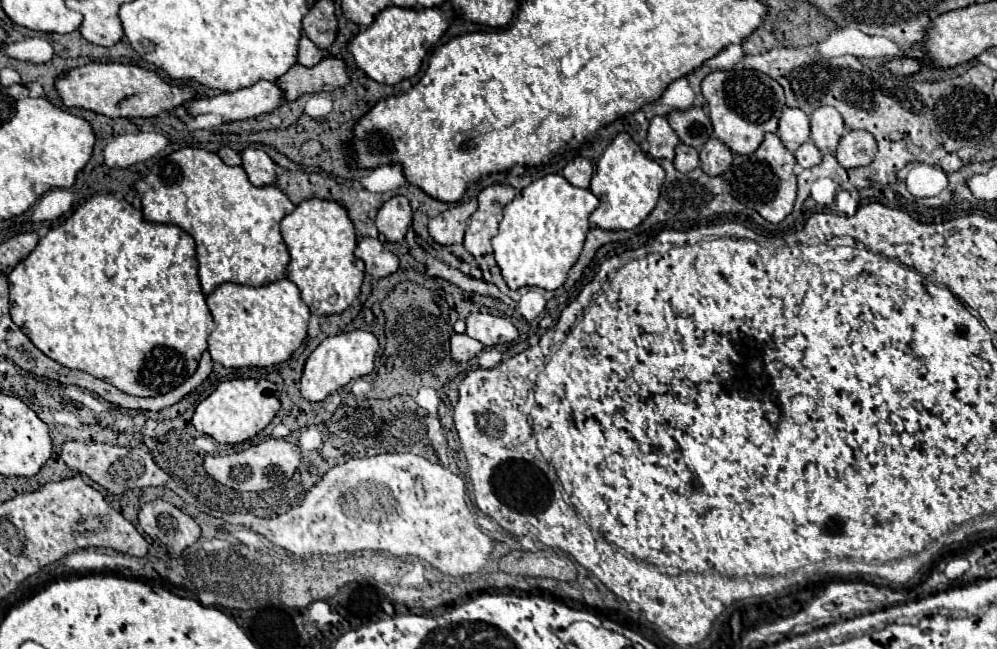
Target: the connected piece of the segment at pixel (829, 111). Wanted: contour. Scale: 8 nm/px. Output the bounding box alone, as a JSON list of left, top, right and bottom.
[811,105,845,151]

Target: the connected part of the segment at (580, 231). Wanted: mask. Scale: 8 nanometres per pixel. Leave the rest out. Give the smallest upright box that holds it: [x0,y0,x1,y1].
[493,175,599,291]

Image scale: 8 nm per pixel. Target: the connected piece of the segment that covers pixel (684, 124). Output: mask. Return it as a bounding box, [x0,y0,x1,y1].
[667,107,713,149]

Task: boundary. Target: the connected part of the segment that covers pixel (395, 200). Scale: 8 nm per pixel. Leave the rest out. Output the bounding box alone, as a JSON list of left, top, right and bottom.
[375,197,413,241]

